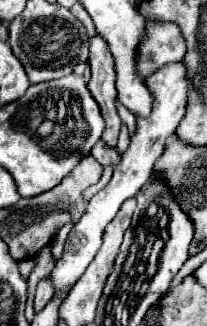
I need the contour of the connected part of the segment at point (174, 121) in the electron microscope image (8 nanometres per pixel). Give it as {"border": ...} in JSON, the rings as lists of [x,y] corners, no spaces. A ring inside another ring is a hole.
{"border":[[[170,63],[170,65],[162,67],[160,71],[156,71],[154,75],[150,75],[146,79],[146,87],[150,89],[150,93],[154,97],[152,113],[148,117],[136,117],[136,131],[130,137],[130,145],[122,153],[120,165],[114,169],[110,183],[90,199],[84,217],[72,227],[72,231],[64,243],[62,257],[56,261],[56,267],[48,275],[50,283],[54,285],[54,293],[66,293],[80,279],[80,275],[86,271],[86,267],[92,263],[92,259],[96,257],[96,253],[102,245],[104,227],[108,225],[108,221],[114,219],[120,205],[126,199],[134,197],[138,193],[138,189],[142,189],[142,185],[150,179],[152,167],[166,147],[166,139],[176,131],[178,123],[182,121],[182,117],[186,113],[188,81],[186,81],[186,67],[182,63],[174,63],[174,65]]]}

